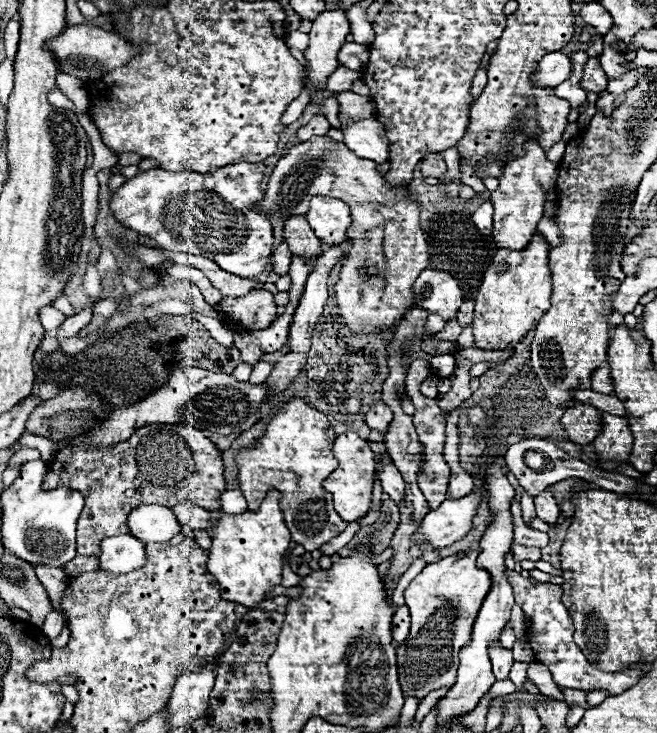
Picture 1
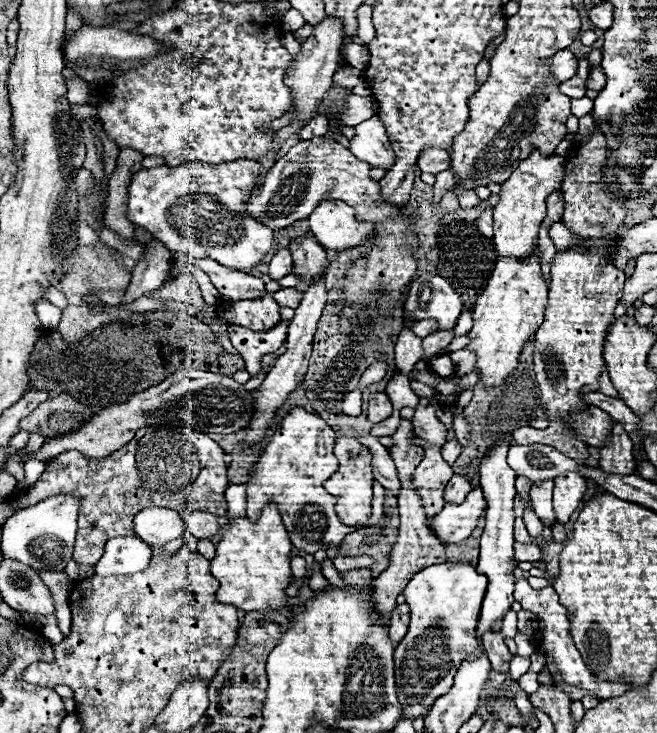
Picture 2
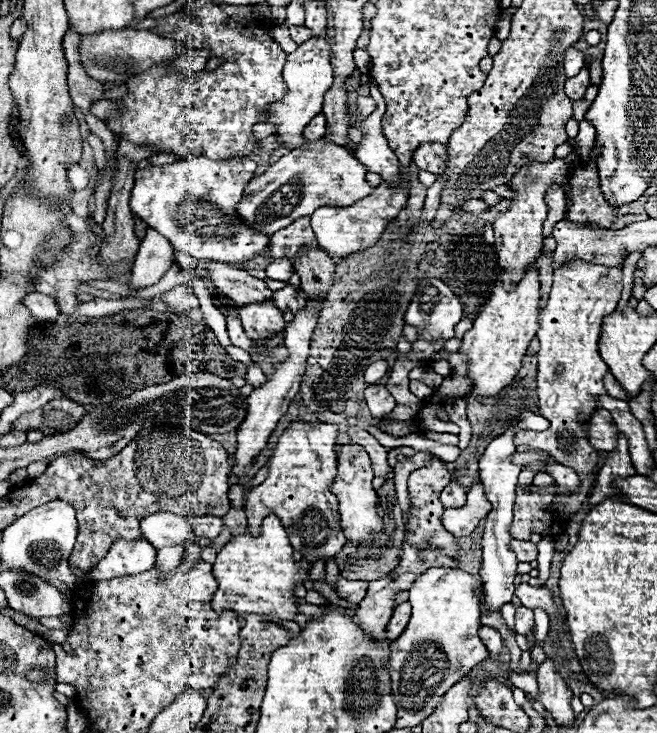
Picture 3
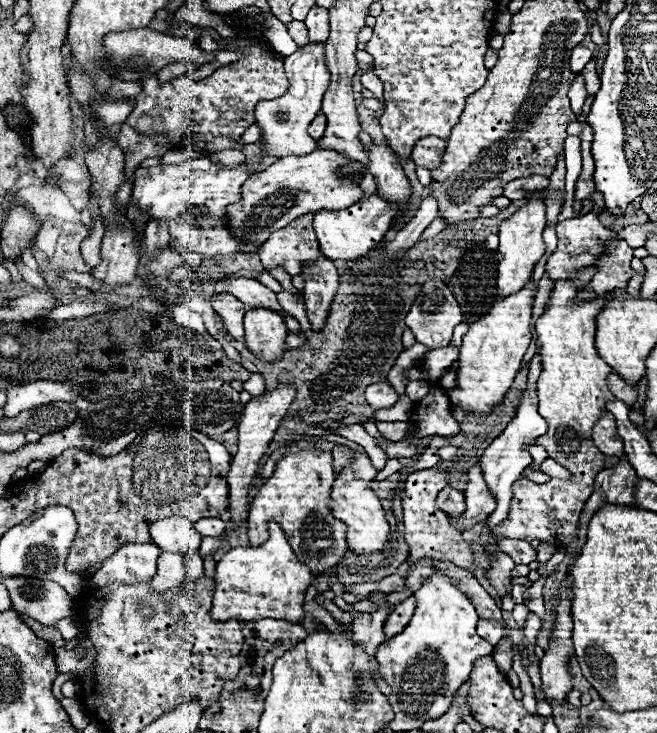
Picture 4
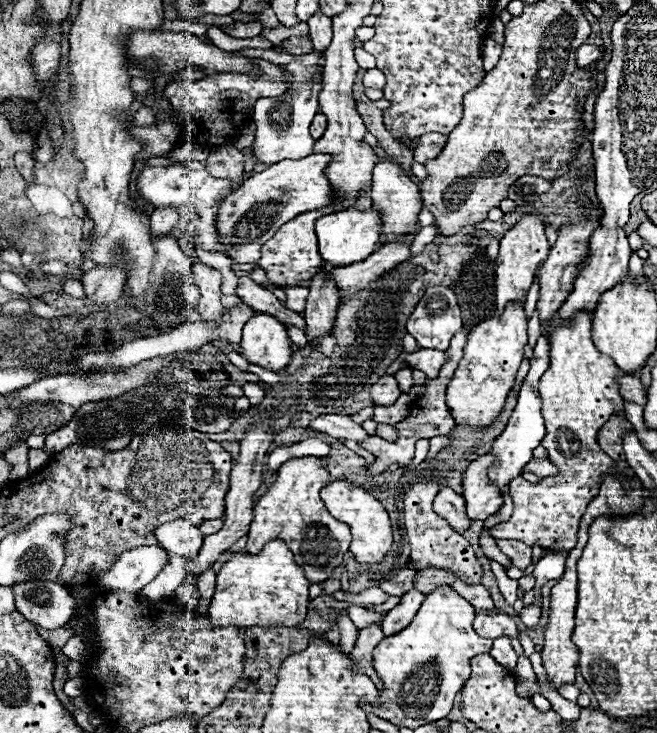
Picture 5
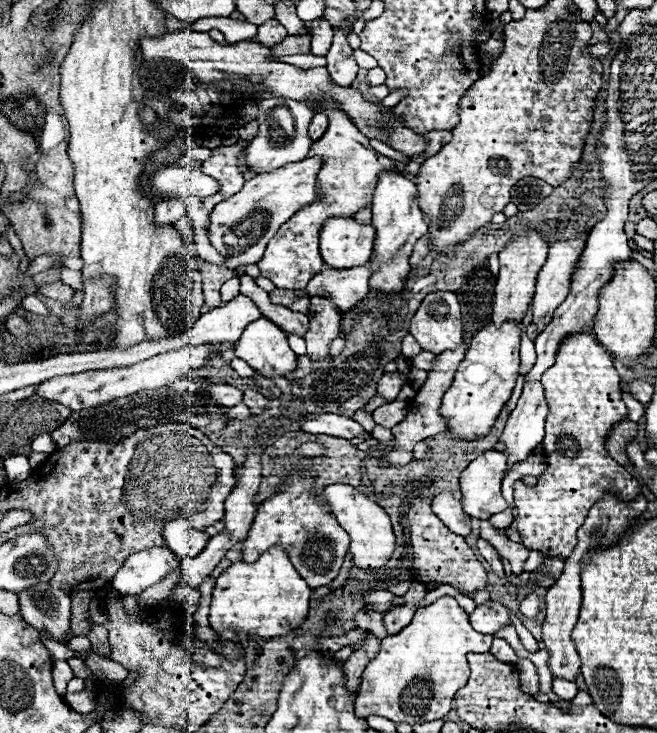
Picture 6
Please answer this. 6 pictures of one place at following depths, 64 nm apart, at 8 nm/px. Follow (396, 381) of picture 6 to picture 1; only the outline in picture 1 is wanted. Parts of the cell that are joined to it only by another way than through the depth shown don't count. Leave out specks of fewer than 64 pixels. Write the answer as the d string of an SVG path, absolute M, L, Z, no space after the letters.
M376 400L370 408L370 412L366 414L366 424L380 432L386 432L390 420L392 420L392 410L386 408L386 404L382 400Z

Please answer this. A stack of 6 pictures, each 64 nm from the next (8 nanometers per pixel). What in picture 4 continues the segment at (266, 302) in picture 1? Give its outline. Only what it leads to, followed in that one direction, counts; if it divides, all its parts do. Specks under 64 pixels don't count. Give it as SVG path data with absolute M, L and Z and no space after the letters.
M250 308L244 314L244 346L262 362L280 362L284 358L288 328L284 318L266 308Z

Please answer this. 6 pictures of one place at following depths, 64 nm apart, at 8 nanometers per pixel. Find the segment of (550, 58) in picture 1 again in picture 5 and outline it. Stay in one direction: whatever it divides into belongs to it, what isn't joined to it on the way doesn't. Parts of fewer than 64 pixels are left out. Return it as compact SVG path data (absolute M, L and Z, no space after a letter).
M584 44L578 48L576 52L576 60L580 66L586 66L590 62L596 62L604 56L604 48L602 46L592 46L592 44Z

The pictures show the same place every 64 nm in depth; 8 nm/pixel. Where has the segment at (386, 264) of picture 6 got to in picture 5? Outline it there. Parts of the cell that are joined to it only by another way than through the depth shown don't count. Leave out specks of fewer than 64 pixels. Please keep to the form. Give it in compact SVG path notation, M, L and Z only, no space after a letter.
M382 158L378 166L374 168L374 178L372 178L372 206L380 214L382 220L382 234L380 234L380 246L400 242L404 236L418 234L422 226L418 224L418 212L422 210L422 200L418 194L418 186L402 174L398 164L392 164L390 160Z

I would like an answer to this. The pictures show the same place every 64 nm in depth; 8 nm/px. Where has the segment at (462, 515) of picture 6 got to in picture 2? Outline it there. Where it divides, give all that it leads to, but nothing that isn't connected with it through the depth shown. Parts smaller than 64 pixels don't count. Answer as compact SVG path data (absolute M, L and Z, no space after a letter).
M452 476L452 480L446 484L446 490L444 490L444 500L450 502L450 504L462 504L466 494L472 490L472 486L468 484L466 478L462 476Z

